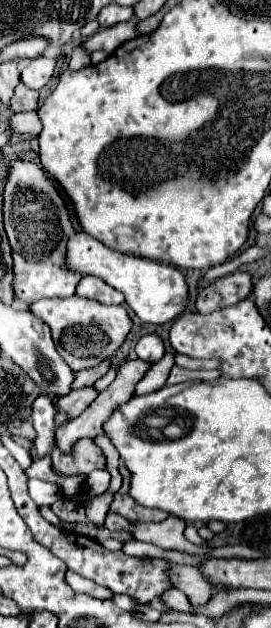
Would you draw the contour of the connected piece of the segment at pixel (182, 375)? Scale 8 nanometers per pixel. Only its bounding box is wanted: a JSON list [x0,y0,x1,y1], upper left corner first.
[166,366,221,385]

